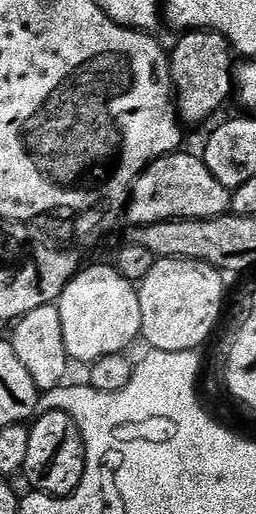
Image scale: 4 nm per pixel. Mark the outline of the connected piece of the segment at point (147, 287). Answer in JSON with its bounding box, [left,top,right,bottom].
[138,258,226,352]

